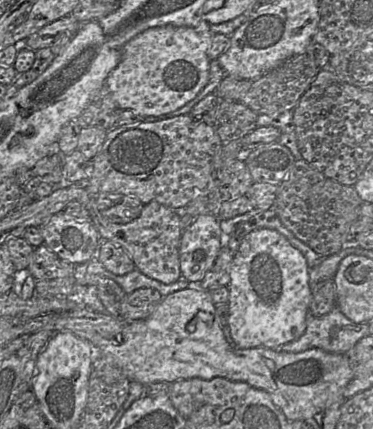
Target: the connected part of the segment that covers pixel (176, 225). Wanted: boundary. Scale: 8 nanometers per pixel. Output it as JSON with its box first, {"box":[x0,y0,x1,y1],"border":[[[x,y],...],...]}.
{"box":[86,193,183,284],"border":[[[89,193],[86,208],[90,214],[90,221],[98,230],[101,240],[109,240],[121,246],[132,258],[136,268],[155,280],[170,284],[182,277],[179,248],[183,229],[179,210],[151,201],[143,206],[136,219],[126,224],[118,224],[100,214],[95,198],[95,195]]]}

